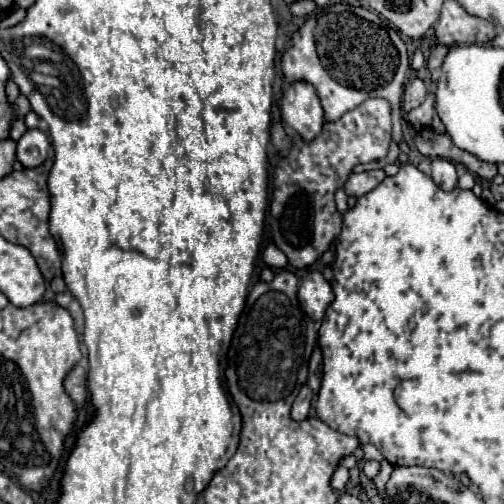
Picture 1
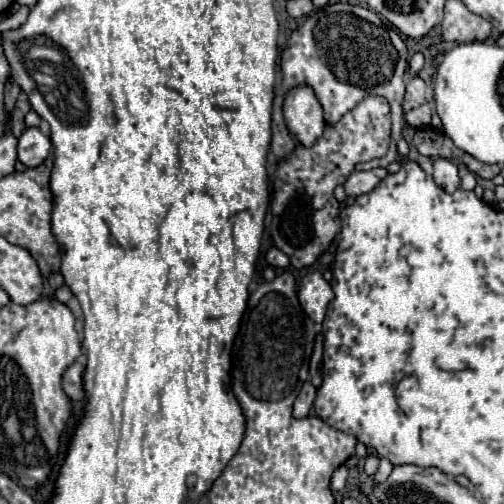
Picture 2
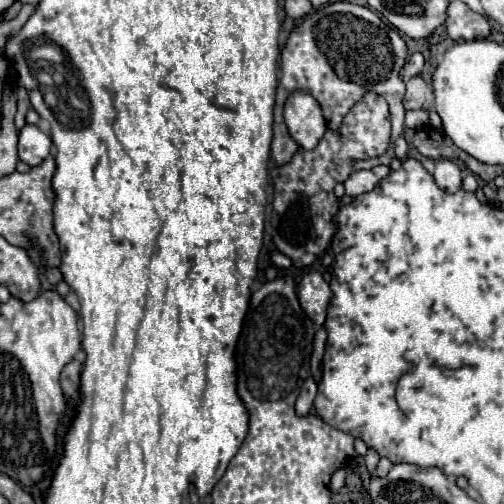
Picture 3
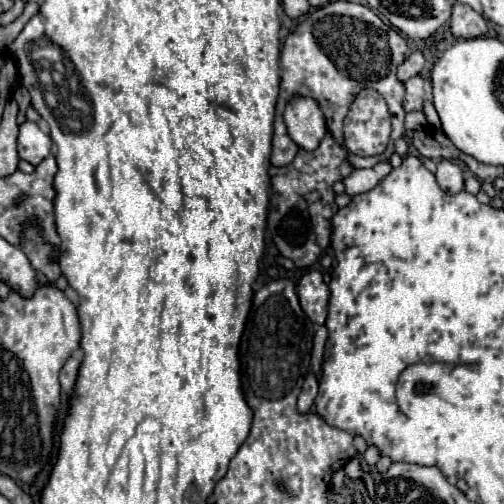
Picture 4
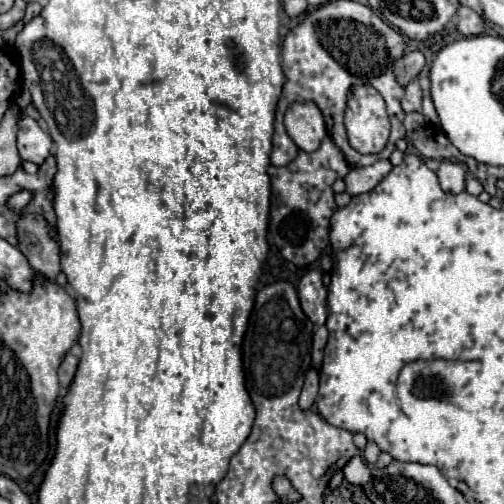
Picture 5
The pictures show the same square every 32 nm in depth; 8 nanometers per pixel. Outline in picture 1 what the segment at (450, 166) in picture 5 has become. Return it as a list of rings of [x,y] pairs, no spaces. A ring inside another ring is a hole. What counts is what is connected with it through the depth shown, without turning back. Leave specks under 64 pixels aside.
[[[442,158],[432,160],[432,178],[442,190],[454,190],[458,186],[456,166],[448,160],[442,160]]]

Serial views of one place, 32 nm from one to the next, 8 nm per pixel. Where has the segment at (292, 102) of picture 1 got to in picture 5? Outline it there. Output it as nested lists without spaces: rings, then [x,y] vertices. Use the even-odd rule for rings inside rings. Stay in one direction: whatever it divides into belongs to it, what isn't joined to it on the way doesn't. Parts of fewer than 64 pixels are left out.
[[[290,104],[284,116],[284,126],[294,144],[304,152],[316,152],[326,138],[326,124],[316,104]]]

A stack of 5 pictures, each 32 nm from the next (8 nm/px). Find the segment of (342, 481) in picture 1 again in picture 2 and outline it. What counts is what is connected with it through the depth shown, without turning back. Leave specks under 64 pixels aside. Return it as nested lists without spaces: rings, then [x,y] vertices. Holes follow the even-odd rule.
[[[340,466],[340,468],[332,474],[332,484],[330,484],[330,488],[332,488],[334,492],[342,490],[344,484],[346,484],[346,478],[348,478],[348,468],[346,468],[346,466]]]

